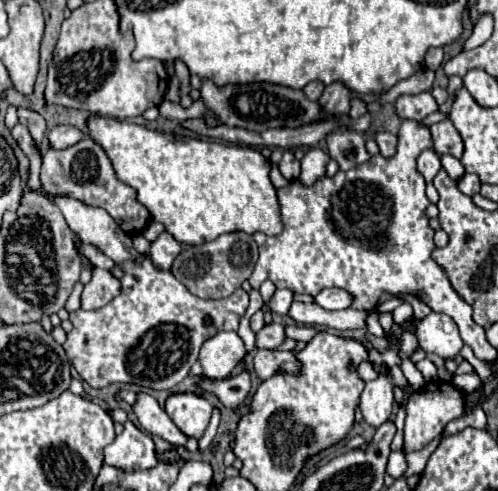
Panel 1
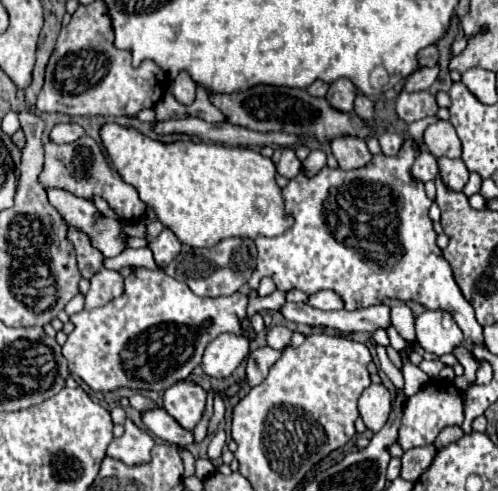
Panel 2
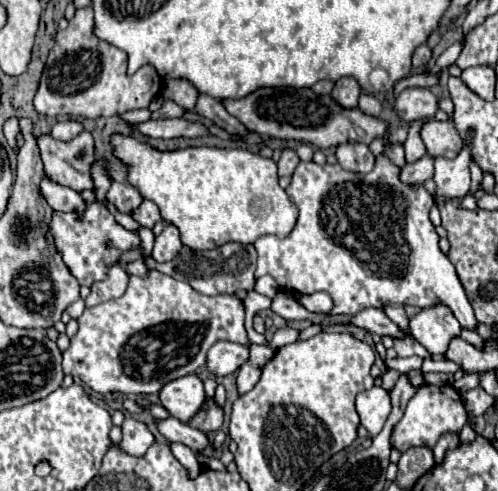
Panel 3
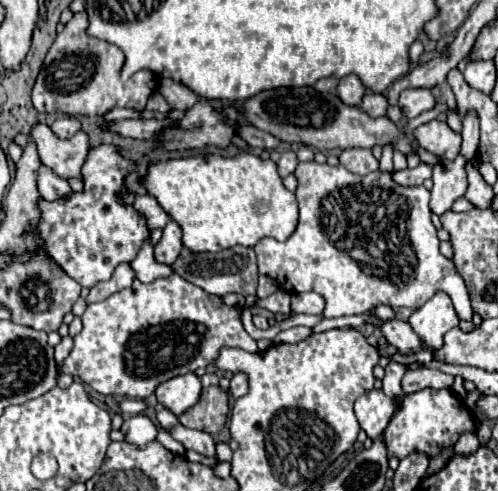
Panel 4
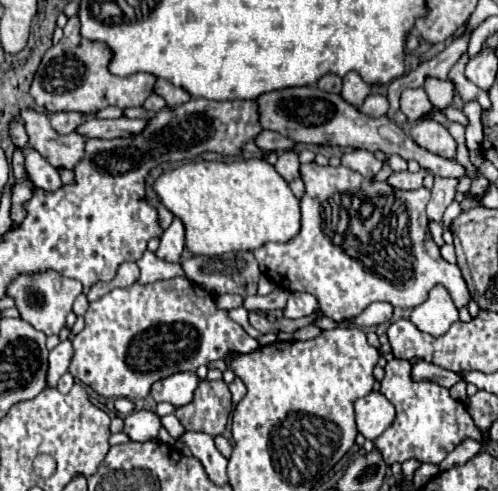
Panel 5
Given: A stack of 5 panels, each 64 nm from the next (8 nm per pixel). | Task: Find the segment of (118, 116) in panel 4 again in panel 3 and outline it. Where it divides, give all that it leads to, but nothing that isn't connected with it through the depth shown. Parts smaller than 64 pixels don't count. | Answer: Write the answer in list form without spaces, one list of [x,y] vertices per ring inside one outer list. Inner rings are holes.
[[[136,110],[136,112],[126,112],[126,114],[122,114],[122,118],[126,120],[126,122],[130,122],[130,124],[140,124],[140,122],[146,122],[148,118],[152,116],[152,112],[150,110]]]

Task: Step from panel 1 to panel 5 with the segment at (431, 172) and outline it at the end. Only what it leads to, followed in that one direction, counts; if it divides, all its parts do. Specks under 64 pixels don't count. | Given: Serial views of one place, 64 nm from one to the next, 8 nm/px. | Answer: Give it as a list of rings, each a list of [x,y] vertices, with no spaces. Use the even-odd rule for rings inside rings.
[[[420,168],[418,172],[394,172],[388,182],[394,186],[394,188],[400,188],[400,190],[416,190],[422,186],[422,180],[424,176],[428,174],[428,170]]]

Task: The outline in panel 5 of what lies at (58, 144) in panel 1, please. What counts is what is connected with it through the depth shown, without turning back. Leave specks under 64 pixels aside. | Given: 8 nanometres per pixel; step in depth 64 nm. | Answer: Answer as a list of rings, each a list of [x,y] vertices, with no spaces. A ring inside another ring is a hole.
[[[58,112],[58,114],[50,116],[52,128],[58,134],[72,134],[82,124],[82,120],[84,120],[84,116],[78,112]]]

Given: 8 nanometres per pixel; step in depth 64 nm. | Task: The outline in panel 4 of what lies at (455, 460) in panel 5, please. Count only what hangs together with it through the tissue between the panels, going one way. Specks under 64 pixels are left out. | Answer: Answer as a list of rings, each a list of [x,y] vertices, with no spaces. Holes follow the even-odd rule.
[[[464,432],[464,434],[458,438],[458,442],[454,444],[454,452],[456,452],[456,454],[470,454],[470,452],[474,452],[478,446],[480,446],[480,442],[478,442],[478,438],[476,438],[476,432]]]

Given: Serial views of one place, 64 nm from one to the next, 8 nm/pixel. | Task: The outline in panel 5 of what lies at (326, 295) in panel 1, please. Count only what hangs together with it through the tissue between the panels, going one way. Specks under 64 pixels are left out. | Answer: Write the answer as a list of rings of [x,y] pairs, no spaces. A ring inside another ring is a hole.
[[[292,292],[288,298],[288,304],[284,308],[284,316],[302,318],[302,316],[310,316],[318,310],[320,310],[320,304],[318,304],[316,296],[308,294],[308,292]]]

